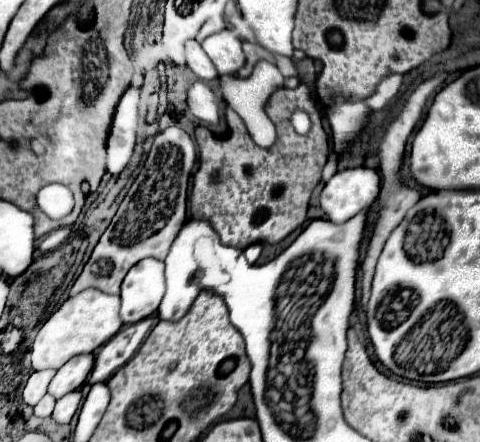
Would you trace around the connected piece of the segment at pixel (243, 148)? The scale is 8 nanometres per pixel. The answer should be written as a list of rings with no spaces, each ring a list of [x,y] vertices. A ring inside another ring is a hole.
[[[299,84],[297,88],[279,88],[267,102],[267,114],[277,126],[277,142],[271,148],[259,148],[251,136],[247,134],[247,128],[239,114],[231,108],[225,110],[225,120],[227,120],[227,130],[225,134],[217,136],[205,126],[195,128],[197,144],[199,144],[199,170],[193,176],[193,190],[191,190],[191,216],[193,218],[203,218],[211,222],[215,232],[219,234],[223,244],[229,244],[233,248],[245,250],[247,246],[255,242],[267,242],[267,244],[277,244],[285,236],[289,236],[297,226],[301,226],[307,220],[307,204],[311,198],[313,188],[321,180],[321,170],[327,162],[329,156],[329,140],[327,134],[321,126],[323,118],[323,104],[315,104],[313,98],[309,96],[309,88],[305,84]],[[295,110],[303,110],[311,118],[311,130],[305,136],[299,136],[293,126],[291,126],[291,114]],[[219,172],[219,182],[213,182],[213,174]]]

